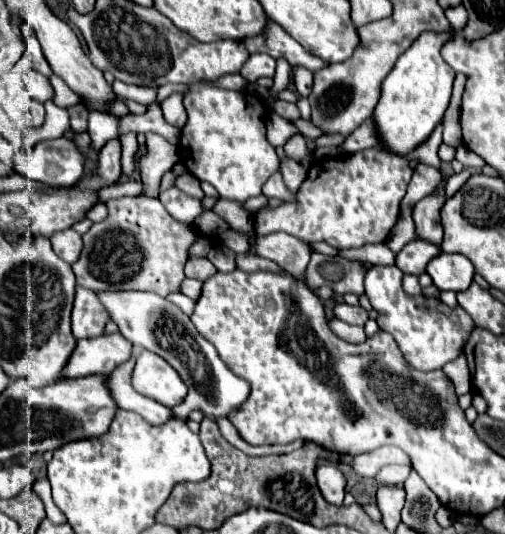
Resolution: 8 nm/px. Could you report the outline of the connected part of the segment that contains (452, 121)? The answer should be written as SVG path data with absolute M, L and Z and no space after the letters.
M457 73L455 85L453 85L453 97L449 103L449 109L443 117L443 143L457 147L461 143L461 127L459 127L459 111L461 111L461 95L465 87L465 75Z

